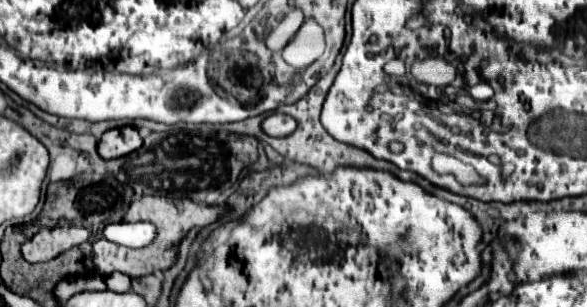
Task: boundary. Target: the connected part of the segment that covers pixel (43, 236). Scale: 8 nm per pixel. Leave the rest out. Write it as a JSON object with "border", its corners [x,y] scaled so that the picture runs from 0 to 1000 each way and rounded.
{"border":[[[128,733],[90,739],[90,746],[70,746],[60,772],[39,792],[36,818],[49,857],[73,857],[94,844],[107,818],[138,798],[145,785],[152,785],[152,752],[145,739]]]}

